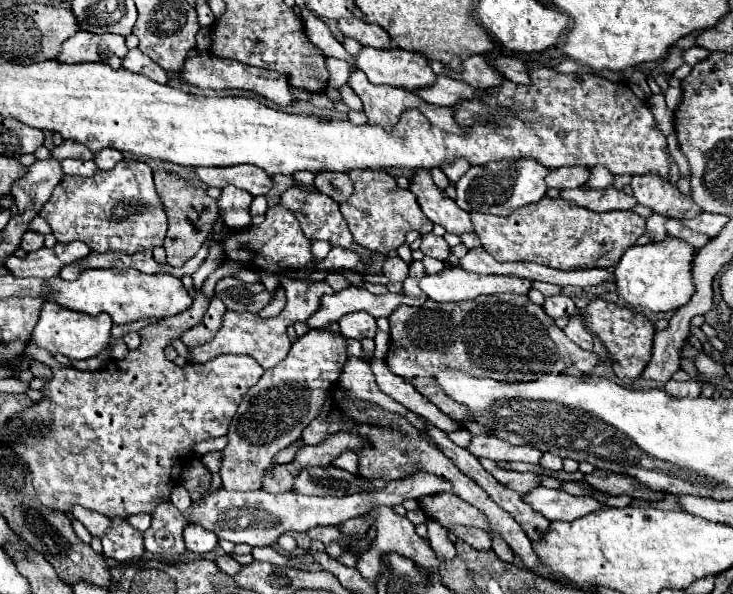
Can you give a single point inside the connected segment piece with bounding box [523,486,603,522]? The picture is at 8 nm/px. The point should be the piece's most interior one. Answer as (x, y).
(554, 504)

